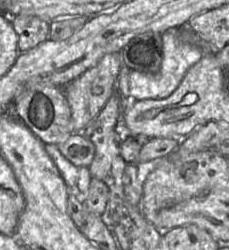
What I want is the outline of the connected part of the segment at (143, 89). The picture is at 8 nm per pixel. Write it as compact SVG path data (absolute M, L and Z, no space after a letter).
M176 29L161 35L163 58L160 70L154 74L130 70L129 98L131 100L164 99L181 83L188 69L204 56L201 46L185 43L177 37Z

